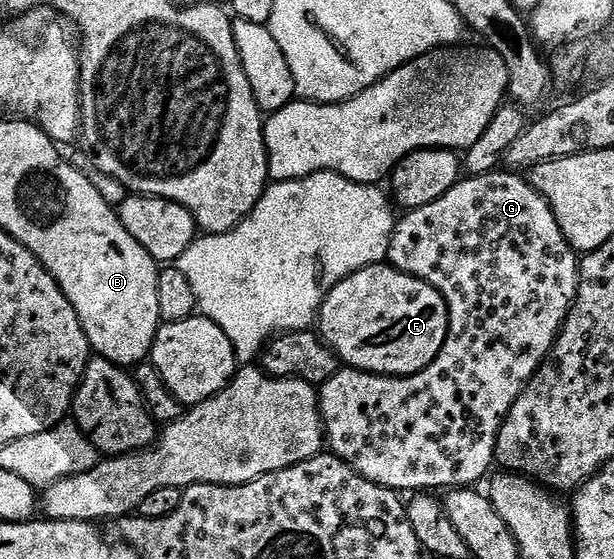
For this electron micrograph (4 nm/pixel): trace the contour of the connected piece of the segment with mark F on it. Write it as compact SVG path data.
M385 262L341 279L318 310L316 330L347 368L401 377L432 365L444 345L449 324L448 305L436 288Z

